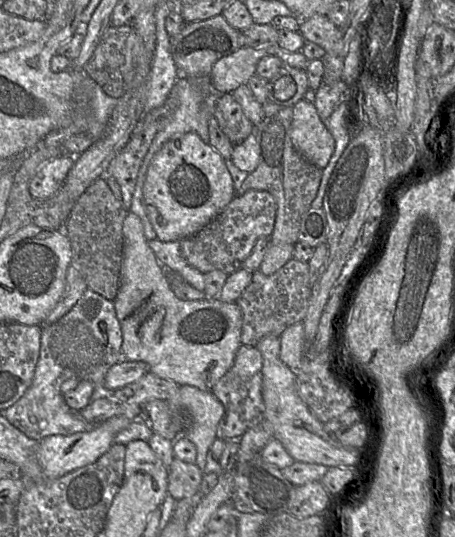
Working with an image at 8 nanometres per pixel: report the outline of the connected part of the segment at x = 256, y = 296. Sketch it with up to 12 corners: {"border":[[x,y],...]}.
{"border":[[308,262],[260,269],[236,301],[241,344],[255,347],[302,322]]}

